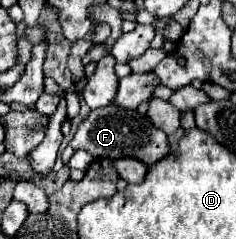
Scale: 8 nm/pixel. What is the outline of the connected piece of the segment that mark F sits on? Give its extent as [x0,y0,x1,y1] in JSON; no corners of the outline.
[62,106,170,164]

